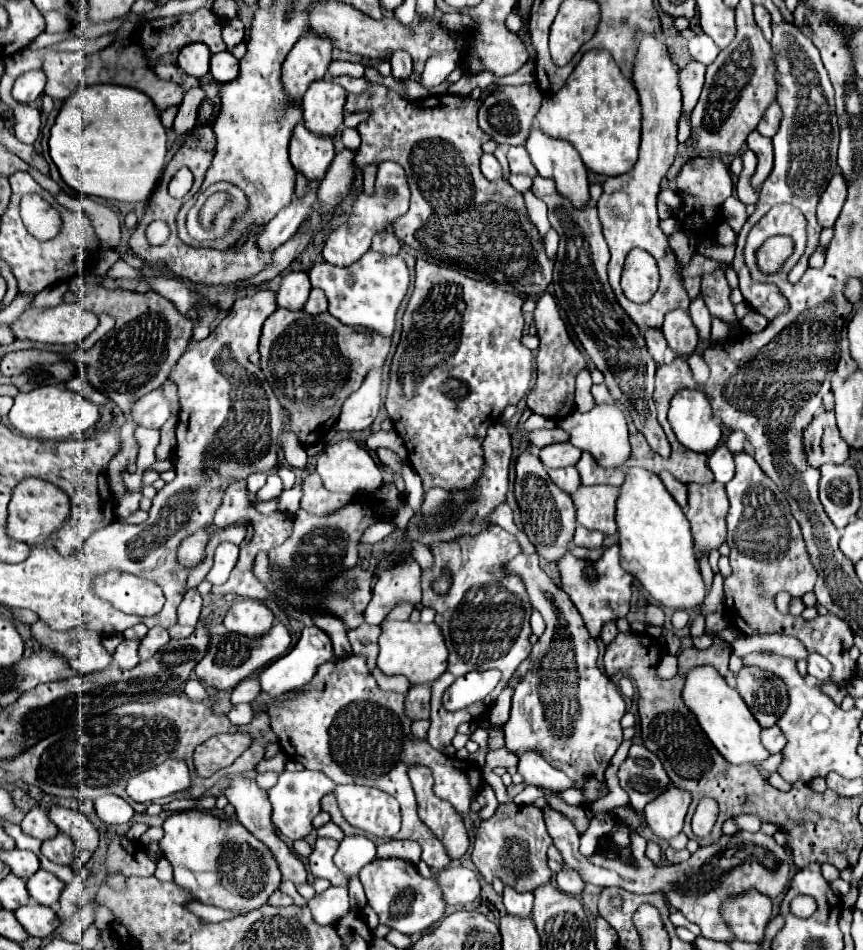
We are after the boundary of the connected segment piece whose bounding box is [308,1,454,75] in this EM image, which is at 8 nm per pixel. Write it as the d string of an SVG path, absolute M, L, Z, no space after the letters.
M322 1L316 3L308 11L308 25L310 31L316 31L318 35L328 35L334 43L334 47L344 49L348 53L358 53L368 59L386 59L396 51L408 51L414 59L414 73L420 75L424 71L426 61L432 55L454 51L454 41L450 39L450 31L444 29L438 21L430 19L414 19L410 25L402 25L396 17L384 17L382 21L376 21L352 5L338 3L338 1Z

